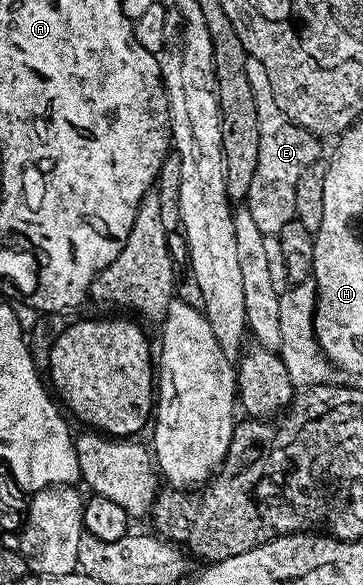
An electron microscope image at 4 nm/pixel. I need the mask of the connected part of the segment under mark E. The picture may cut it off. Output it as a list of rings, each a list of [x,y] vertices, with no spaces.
[[[257,59],[246,61],[246,77],[250,77],[250,89],[254,89],[254,105],[258,105],[258,169],[254,169],[254,181],[250,181],[246,206],[254,225],[262,229],[264,236],[279,236],[282,225],[295,219],[294,196],[298,180],[310,165],[321,162],[321,140],[306,128],[299,127],[278,109],[274,90],[270,87],[266,65]]]

